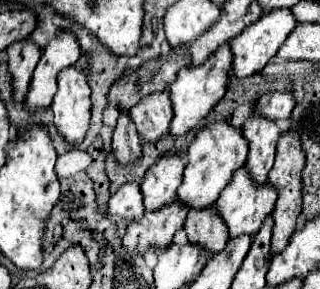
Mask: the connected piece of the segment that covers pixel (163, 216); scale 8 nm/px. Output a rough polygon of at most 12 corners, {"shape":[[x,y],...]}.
{"shape":[[178,200],[144,212],[122,242],[132,254],[166,248],[184,226],[188,208]]}

